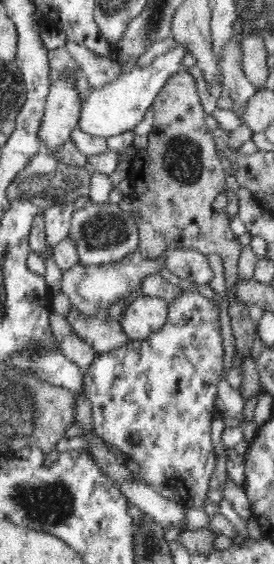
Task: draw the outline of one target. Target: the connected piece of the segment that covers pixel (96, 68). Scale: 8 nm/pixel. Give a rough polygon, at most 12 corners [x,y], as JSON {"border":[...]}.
{"border":[[72,40],[65,48],[94,88],[122,74],[111,56]]}

